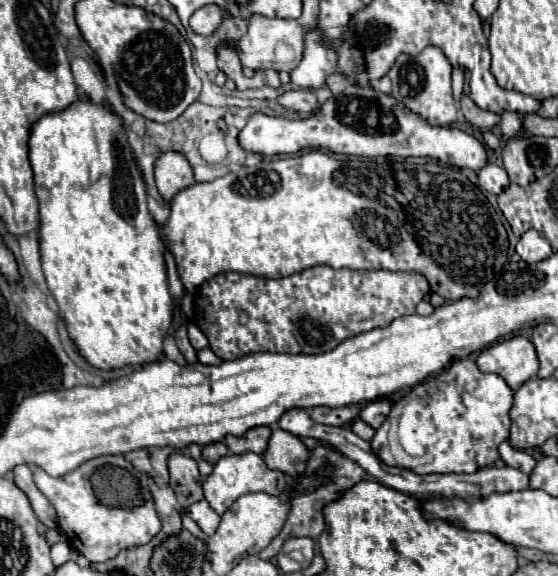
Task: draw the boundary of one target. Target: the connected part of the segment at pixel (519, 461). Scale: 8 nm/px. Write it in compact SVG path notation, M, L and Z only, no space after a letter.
M507 441L499 445L499 453L501 453L501 459L509 465L509 467L515 467L515 469L521 469L525 475L531 475L533 473L533 457L527 455L525 451L521 449L513 449Z

